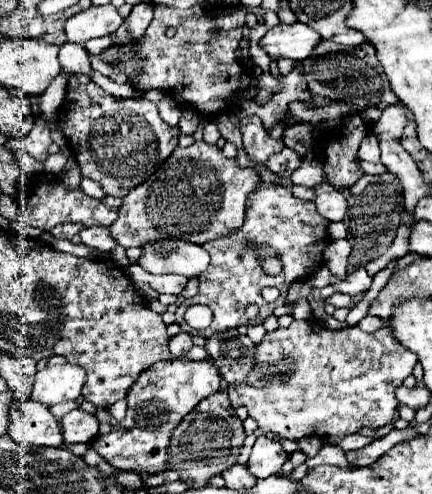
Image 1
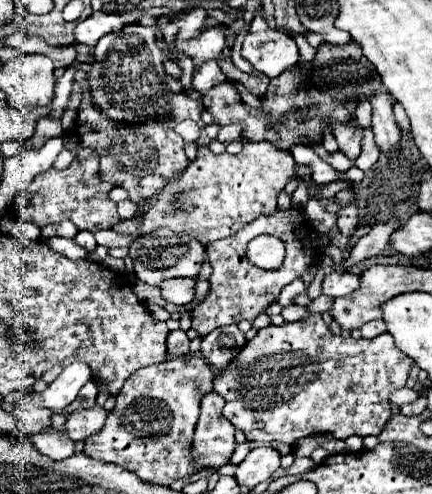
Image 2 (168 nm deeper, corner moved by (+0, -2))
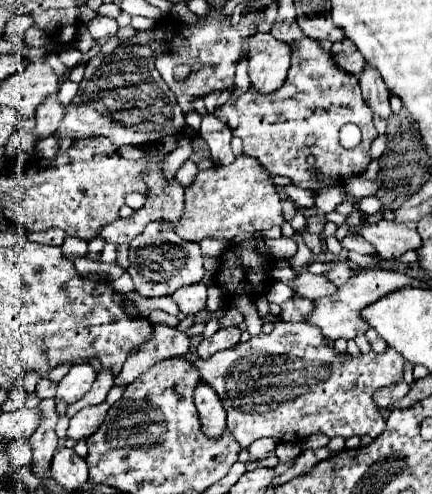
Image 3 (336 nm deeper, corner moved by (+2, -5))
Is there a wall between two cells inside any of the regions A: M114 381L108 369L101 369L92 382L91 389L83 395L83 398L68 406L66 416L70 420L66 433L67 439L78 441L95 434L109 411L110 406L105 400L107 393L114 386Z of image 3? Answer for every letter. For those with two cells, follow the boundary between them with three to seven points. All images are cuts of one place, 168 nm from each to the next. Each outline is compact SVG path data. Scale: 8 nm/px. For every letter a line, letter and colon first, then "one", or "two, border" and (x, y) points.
A: two, border (104, 401), (83, 407), (70, 418)

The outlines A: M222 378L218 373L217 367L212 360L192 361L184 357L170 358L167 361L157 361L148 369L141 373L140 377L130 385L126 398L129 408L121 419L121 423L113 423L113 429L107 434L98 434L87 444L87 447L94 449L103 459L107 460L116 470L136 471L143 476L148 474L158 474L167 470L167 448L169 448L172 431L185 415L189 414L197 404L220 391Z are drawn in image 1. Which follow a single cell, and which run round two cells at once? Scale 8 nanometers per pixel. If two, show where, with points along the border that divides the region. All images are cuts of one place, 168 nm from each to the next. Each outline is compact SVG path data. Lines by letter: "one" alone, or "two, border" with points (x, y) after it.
A: one

